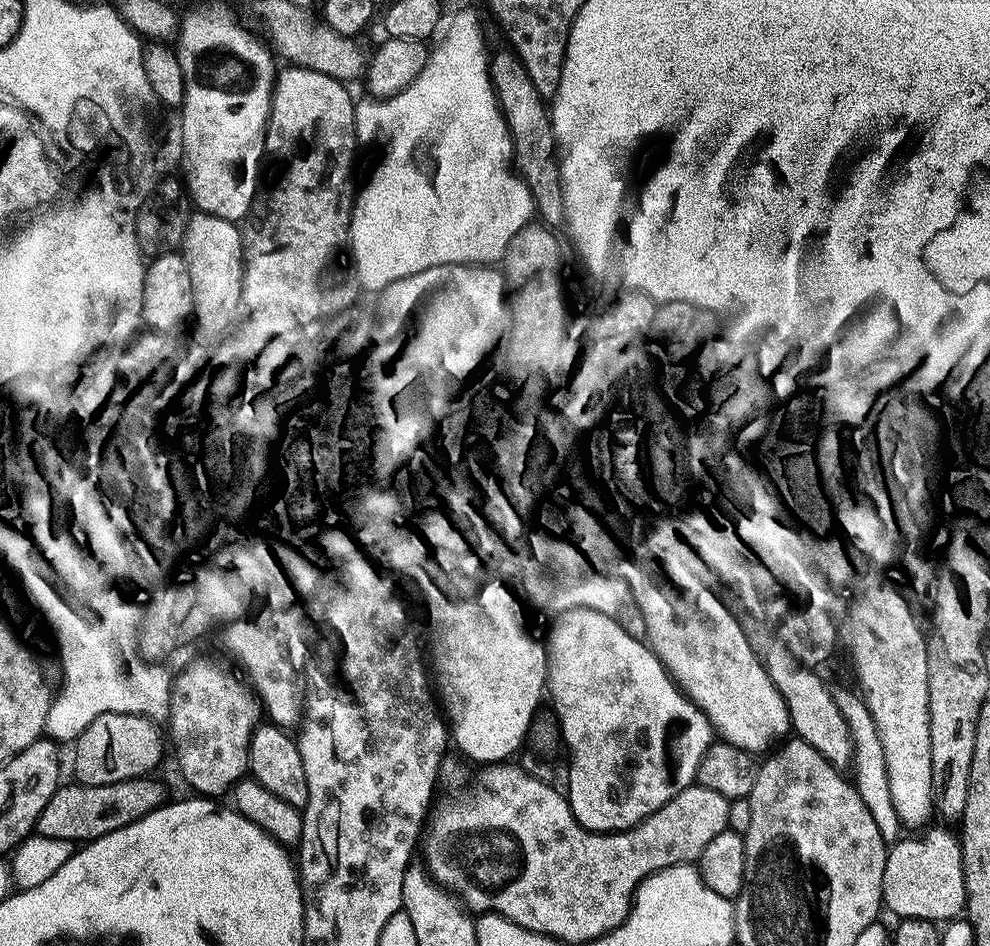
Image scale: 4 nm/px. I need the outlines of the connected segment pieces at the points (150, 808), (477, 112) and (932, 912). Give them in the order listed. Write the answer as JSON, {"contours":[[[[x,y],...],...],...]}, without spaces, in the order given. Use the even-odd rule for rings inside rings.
{"contours":[[[[156,778],[127,780],[110,786],[90,786],[79,782],[65,783],[54,794],[50,806],[42,814],[38,825],[39,835],[51,840],[69,840],[71,844],[83,846],[101,840],[144,816],[165,807],[168,792]]],[[[464,12],[457,22],[456,28],[448,32],[448,37],[435,49],[429,51],[428,61],[419,78],[408,89],[388,99],[373,99],[370,104],[361,103],[356,109],[356,138],[361,149],[372,155],[372,169],[368,172],[368,181],[363,181],[356,198],[356,213],[352,215],[352,263],[356,265],[356,277],[360,279],[361,289],[365,293],[387,293],[394,282],[402,282],[420,274],[426,274],[435,268],[457,268],[460,264],[469,266],[496,266],[503,261],[518,234],[533,223],[537,215],[536,203],[521,179],[519,171],[514,167],[516,147],[512,144],[512,135],[504,112],[496,97],[492,85],[492,65],[490,51],[484,41],[484,32],[472,12]]],[[[931,827],[917,840],[901,839],[891,845],[886,862],[884,901],[887,911],[892,911],[900,920],[931,920],[952,922],[965,915],[968,907],[968,878],[964,870],[964,849],[959,835],[944,828]]]]}

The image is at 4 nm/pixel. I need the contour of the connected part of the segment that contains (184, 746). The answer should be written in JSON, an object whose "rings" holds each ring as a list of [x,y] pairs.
{"rings":[[[212,660],[194,661],[174,680],[170,738],[171,741],[172,738],[174,740],[176,756],[180,759],[180,772],[184,775],[185,782],[196,791],[193,793],[204,798],[224,798],[220,796],[226,795],[227,792],[229,795],[250,772],[251,744],[262,724],[262,705],[256,692],[241,680]]]}

